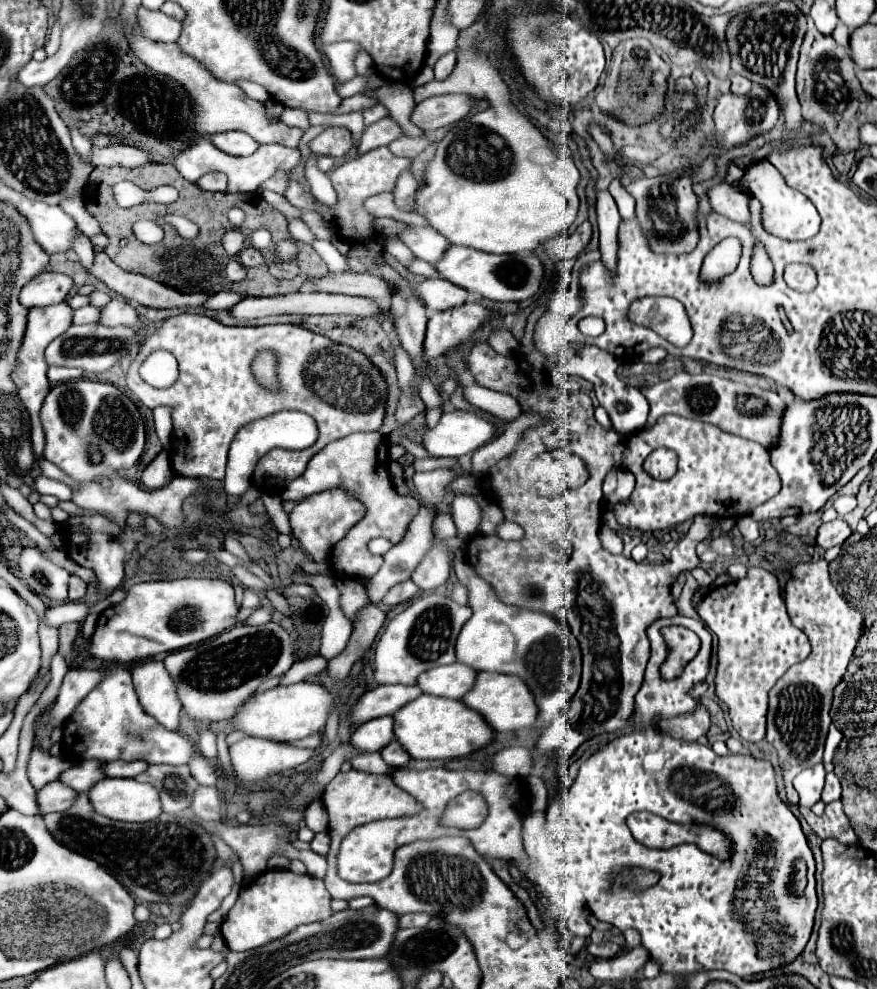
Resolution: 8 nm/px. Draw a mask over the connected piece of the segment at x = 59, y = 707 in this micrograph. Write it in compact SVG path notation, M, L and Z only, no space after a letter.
M69 669L55 703L49 709L49 723L51 727L59 727L69 719L77 703L103 679L103 671L89 671L89 669Z

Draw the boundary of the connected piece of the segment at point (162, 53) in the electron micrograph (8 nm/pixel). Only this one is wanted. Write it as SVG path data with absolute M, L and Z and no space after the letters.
M141 29L137 35L131 39L131 49L133 53L151 69L171 77L173 81L179 81L183 89L187 89L187 97L191 97L195 105L195 129L203 135L211 133L221 133L221 131L245 131L251 135L257 143L279 143L285 147L297 147L299 139L303 137L303 129L297 127L287 127L279 119L273 119L265 113L263 103L249 99L237 85L233 83L223 83L217 81L201 63L195 59L183 55L177 47L177 43L153 43L141 35Z

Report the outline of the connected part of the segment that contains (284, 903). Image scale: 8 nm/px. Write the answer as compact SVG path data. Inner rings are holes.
M265 871L247 887L241 889L237 903L221 923L221 935L231 951L247 951L261 947L287 935L291 929L303 923L323 921L333 915L329 907L331 895L321 879L311 875L295 875L291 871Z

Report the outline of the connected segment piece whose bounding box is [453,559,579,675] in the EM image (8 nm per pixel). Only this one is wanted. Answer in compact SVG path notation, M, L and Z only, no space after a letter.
M463 559L453 561L453 569L457 573L457 579L467 585L469 589L469 601L467 605L473 609L473 617L463 625L459 637L457 637L457 661L477 669L477 671L497 671L497 673L523 673L523 661L527 661L527 649L535 645L535 641L543 641L543 637L559 637L563 641L563 649L571 653L571 661L575 661L575 669L571 669L571 675L579 669L579 643L569 631L569 627L561 621L555 621L553 617L537 611L519 609L515 605L501 603L483 579L475 575L469 563Z

